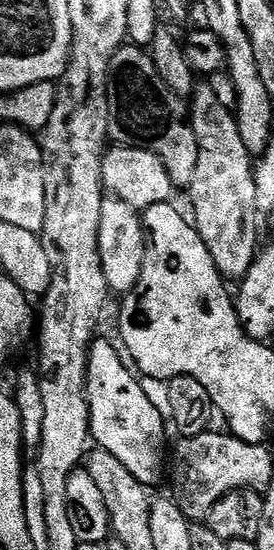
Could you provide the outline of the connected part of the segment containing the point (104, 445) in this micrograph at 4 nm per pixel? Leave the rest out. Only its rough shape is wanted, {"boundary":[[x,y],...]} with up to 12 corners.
{"boundary":[[118,347],[88,349],[90,435],[145,488],[166,419]]}

